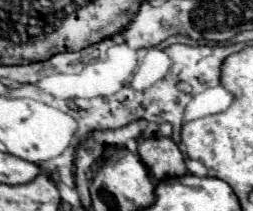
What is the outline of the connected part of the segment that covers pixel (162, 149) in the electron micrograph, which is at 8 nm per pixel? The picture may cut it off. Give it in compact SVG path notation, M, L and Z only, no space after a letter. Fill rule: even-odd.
M169 137L139 139L139 157L155 181L187 175L185 157Z

